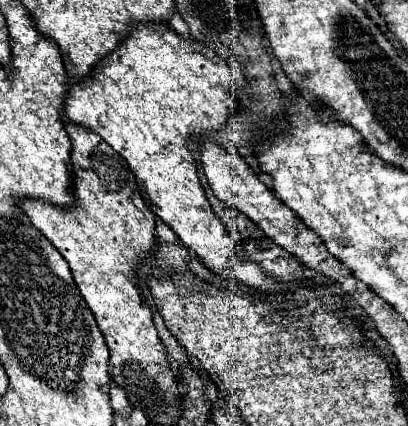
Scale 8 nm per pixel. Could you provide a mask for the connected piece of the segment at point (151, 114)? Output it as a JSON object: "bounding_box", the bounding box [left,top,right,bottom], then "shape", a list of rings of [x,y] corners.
{"bounding_box":[66,25,282,295],"shape":[[[136,25],[120,47],[104,57],[92,79],[70,85],[66,117],[70,123],[100,135],[120,153],[138,179],[148,207],[160,217],[198,259],[218,275],[236,279],[260,293],[282,295],[282,283],[242,255],[244,241],[230,235],[212,211],[198,179],[188,143],[192,135],[224,129],[232,107],[226,99],[238,89],[230,65],[194,39],[182,39],[166,25]]]}

